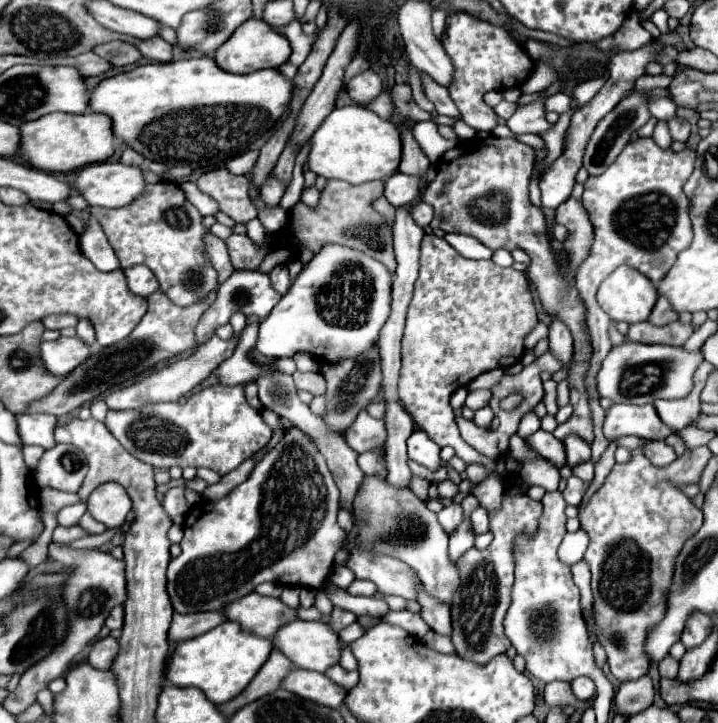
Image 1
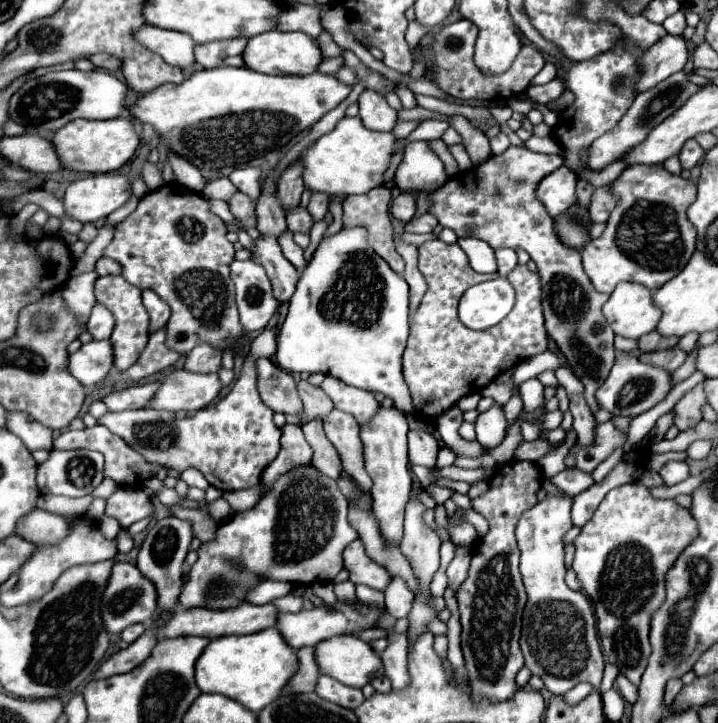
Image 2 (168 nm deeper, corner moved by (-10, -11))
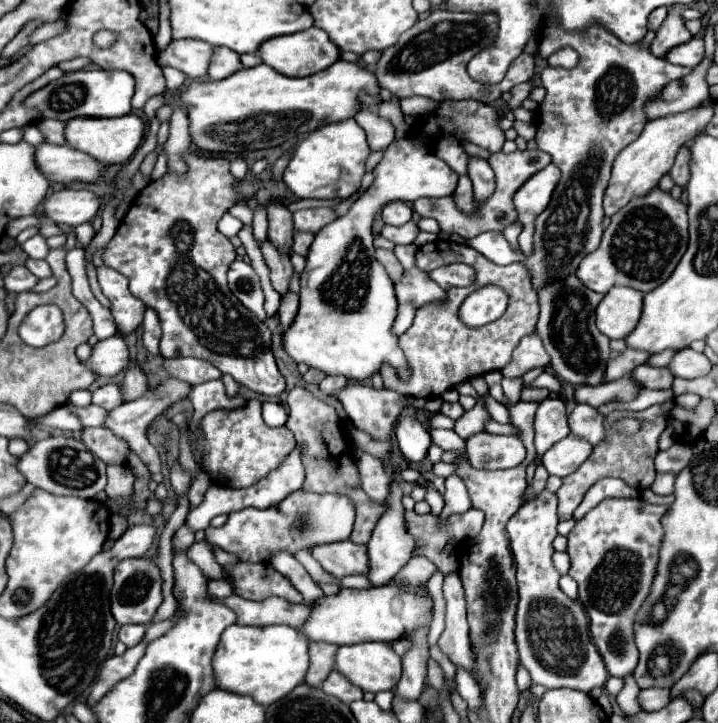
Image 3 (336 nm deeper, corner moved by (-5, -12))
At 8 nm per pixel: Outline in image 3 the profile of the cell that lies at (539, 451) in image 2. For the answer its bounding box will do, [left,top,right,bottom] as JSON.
[466,432,526,470]

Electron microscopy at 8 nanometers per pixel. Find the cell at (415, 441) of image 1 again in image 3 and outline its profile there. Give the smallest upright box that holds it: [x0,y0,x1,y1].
[396,416,432,462]

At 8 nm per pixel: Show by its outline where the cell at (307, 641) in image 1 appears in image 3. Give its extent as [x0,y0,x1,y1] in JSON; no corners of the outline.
[334,642,400,692]

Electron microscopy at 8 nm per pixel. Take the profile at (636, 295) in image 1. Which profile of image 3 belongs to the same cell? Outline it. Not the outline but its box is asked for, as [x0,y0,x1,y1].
[596,286,642,338]

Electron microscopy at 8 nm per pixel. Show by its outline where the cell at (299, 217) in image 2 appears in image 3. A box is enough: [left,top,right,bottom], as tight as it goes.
[292,232,314,256]

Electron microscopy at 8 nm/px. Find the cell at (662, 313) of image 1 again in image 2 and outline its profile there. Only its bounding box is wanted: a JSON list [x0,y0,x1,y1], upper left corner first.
[637,331,679,353]

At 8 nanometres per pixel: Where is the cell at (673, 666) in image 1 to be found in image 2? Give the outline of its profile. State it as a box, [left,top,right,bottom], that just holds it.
[663,679,683,707]

